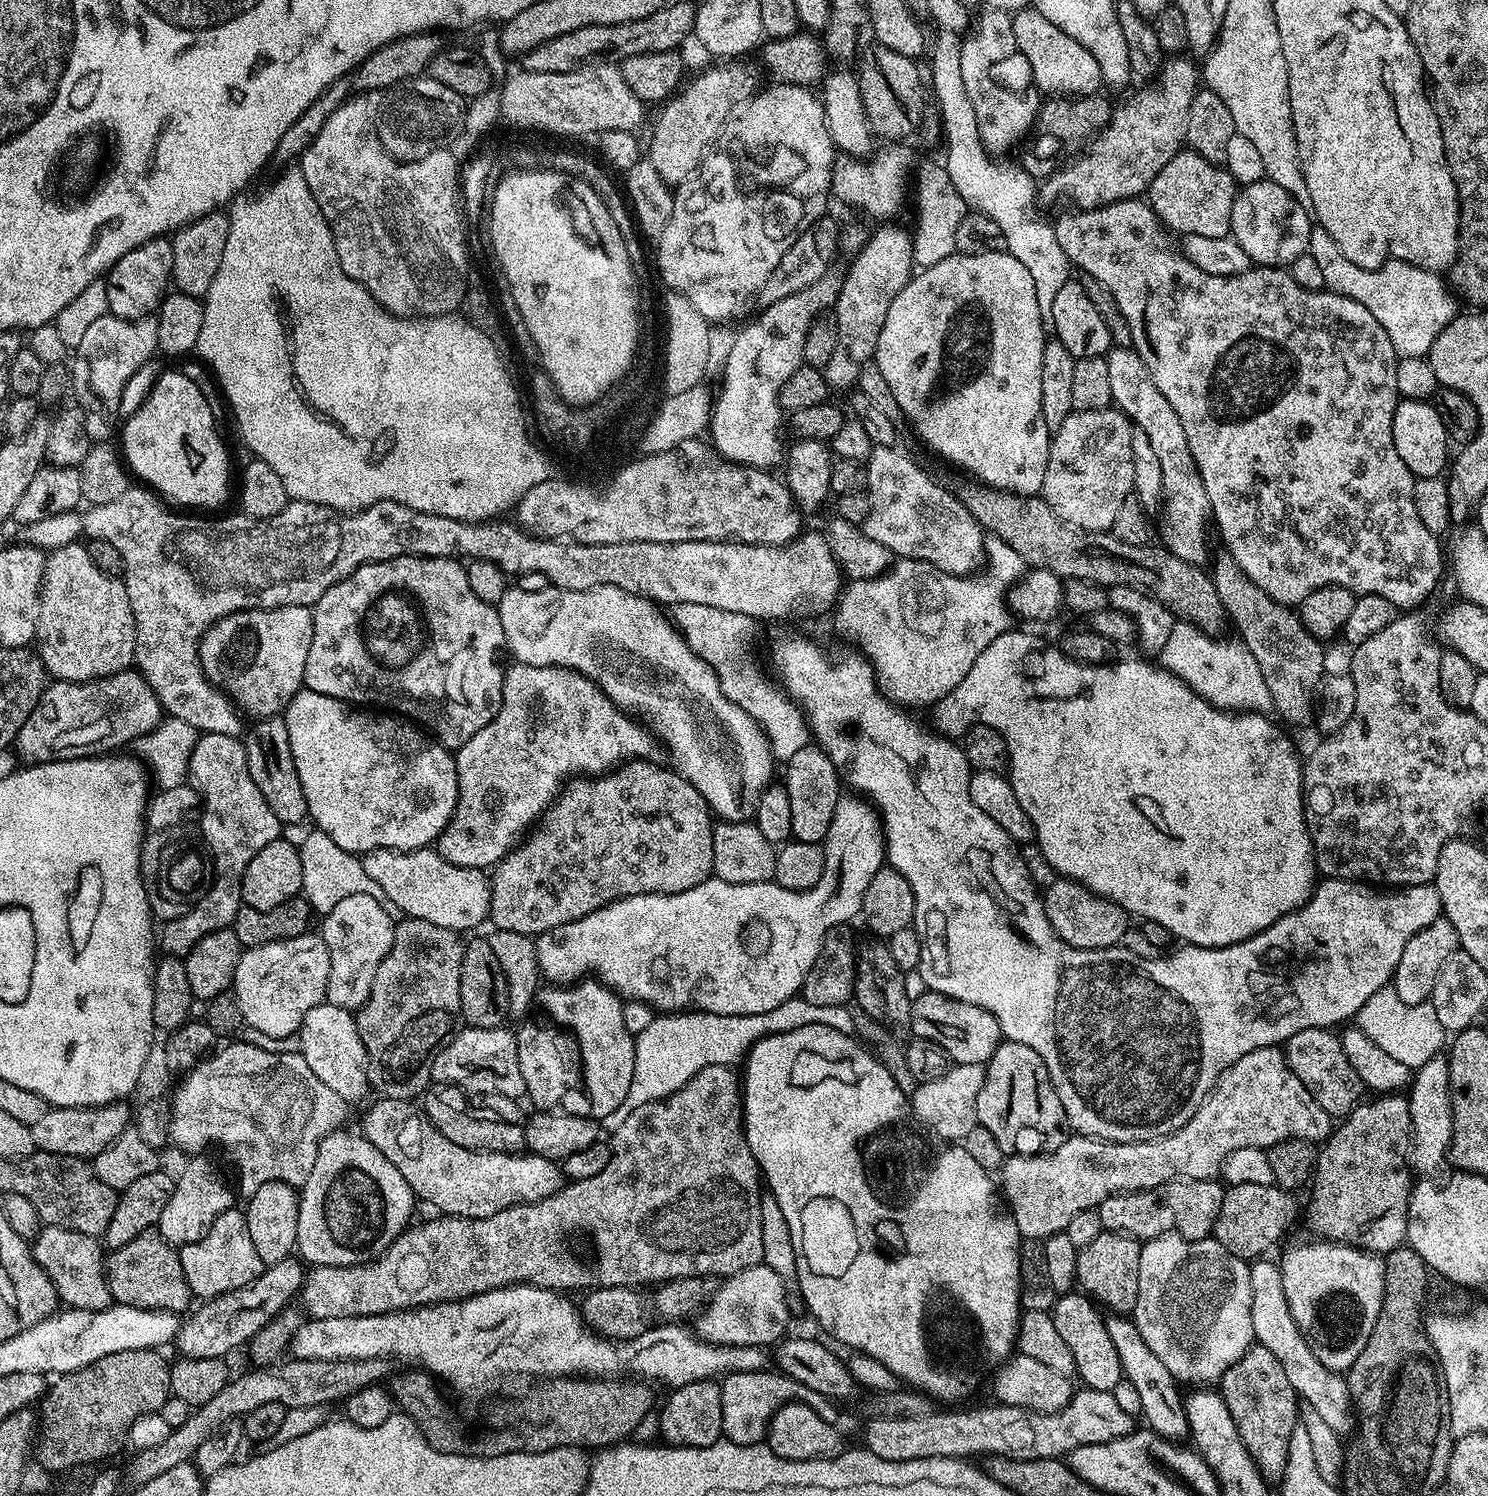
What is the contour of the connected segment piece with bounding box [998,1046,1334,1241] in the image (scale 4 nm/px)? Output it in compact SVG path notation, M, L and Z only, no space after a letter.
M1265 1046L1255 1048L1225 1068L1212 1093L1202 1102L1202 1106L1198 1106L1194 1118L1190 1118L1186 1126L1153 1140L1140 1140L1136 1144L1072 1134L1053 1152L1041 1152L1039 1156L1009 1155L998 1172L998 1184L1007 1211L1012 1213L1021 1237L1045 1241L1049 1236L1065 1231L1074 1214L1091 1208L1099 1209L1100 1203L1108 1196L1150 1190L1171 1180L1210 1180L1221 1175L1226 1158L1234 1154L1234 1150L1267 1150L1290 1138L1323 1142L1332 1135L1333 1127L1333 1117L1328 1116L1322 1106L1318 1106L1310 1090L1306 1090L1306 1086L1302 1086L1302 1082L1288 1068L1285 1053L1279 1047Z

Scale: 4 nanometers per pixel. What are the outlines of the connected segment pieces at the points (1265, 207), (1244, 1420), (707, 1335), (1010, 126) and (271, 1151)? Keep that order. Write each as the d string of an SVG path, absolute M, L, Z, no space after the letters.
M1263 179L1245 184L1236 193L1234 210L1230 214L1232 239L1250 254L1256 266L1290 266L1294 258L1308 251L1310 234L1314 227L1309 209L1298 206L1298 202L1282 186L1273 180Z
M1253 1343L1248 1352L1226 1370L1218 1382L1218 1391L1226 1402L1226 1410L1230 1410L1230 1418L1234 1418L1234 1426L1238 1426L1246 1450L1265 1480L1283 1480L1286 1458L1290 1454L1290 1434L1298 1427L1298 1397L1294 1386L1290 1386L1290 1378L1286 1378L1286 1370L1282 1370L1282 1362L1278 1362L1266 1346Z
M763 1262L727 1277L717 1287L716 1295L695 1317L696 1335L712 1344L726 1346L775 1345L789 1331L788 1288L784 1284L787 1284L785 1277L770 1270Z
M997 8L983 11L960 45L962 77L977 114L980 139L993 157L1000 158L1031 133L1042 100L1032 89L1030 62L1016 50L1011 15Z
M234 1042L225 1043L228 1044L225 1046L225 1048L223 1048L223 1046L217 1047L211 1056L201 1060L200 1063L195 1064L193 1068L189 1068L186 1075L183 1077L183 1079L181 1079L185 1080L181 1082L180 1089L178 1089L173 1096L170 1096L170 1107L172 1109L172 1113L170 1114L171 1143L173 1145L177 1144L182 1151L188 1152L187 1154L204 1154L209 1151L207 1148L210 1147L211 1144L217 1144L217 1146L220 1147L230 1159L232 1159L232 1164L234 1167L236 1167L236 1176L238 1179L240 1179L240 1190L238 1188L238 1192L240 1196L242 1194L241 1197L247 1198L252 1196L254 1194L254 1190L258 1190L258 1186L262 1186L266 1182L286 1182L292 1188L297 1190L303 1189L306 1178L310 1174L310 1170L314 1170L314 1158L318 1158L318 1150L320 1149L322 1138L326 1138L331 1132L335 1132L345 1127L344 1119L346 1119L348 1116L349 1105L342 1098L338 1098L338 1094L334 1094L334 1090L330 1090L330 1086L326 1086L326 1082L321 1082L321 1080L319 1080L318 1074L314 1074L314 1070L310 1070L310 1066L306 1066L306 1058L301 1056L299 1052L288 1052L285 1050L262 1050L258 1046L250 1046L249 1044L245 1044L243 1042L237 1042L237 1044L230 1043Z

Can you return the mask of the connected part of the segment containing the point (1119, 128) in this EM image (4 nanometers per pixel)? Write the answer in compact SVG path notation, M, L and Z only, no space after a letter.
M1179 54L1165 59L1150 86L1140 86L1144 88L1126 97L1124 104L1117 103L1113 107L1112 117L1095 139L1039 185L1041 205L1069 200L1072 203L1069 205L1080 210L1101 208L1119 200L1134 200L1147 193L1158 170L1162 170L1162 166L1166 166L1166 162L1185 147L1188 138L1186 126L1190 106L1201 87L1202 72L1197 61L1195 64L1186 57Z

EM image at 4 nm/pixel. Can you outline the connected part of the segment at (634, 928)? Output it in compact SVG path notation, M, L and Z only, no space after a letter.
M852 794L841 795L838 806L834 810L834 822L830 822L830 830L826 834L824 839L823 848L825 852L825 869L822 870L822 876L818 880L818 884L815 885L812 889L806 889L799 892L798 890L788 890L784 888L779 888L775 883L769 882L766 884L735 884L734 882L726 882L725 880L718 880L715 878L710 878L706 882L702 882L698 886L694 886L690 890L682 890L678 894L673 896L663 896L662 894L638 894L637 896L631 896L630 898L622 898L621 900L615 900L610 902L606 906L602 906L598 910L594 910L590 914L586 914L582 918L578 918L574 922L568 922L562 926L554 926L554 930L549 932L543 932L541 936L535 937L536 941L536 957L538 958L538 966L540 967L540 975L545 981L551 982L556 986L567 986L573 982L579 982L588 977L595 977L599 980L601 984L611 988L617 996L623 998L625 1001L629 1000L641 1000L643 1004L649 1004L653 1010L659 1010L664 1014L675 1014L681 1010L695 1009L697 1012L709 1012L710 1014L726 1014L727 1016L745 1016L746 1014L766 1014L766 1010L774 1010L778 1006L782 1006L782 1002L793 999L803 989L804 983L808 973L811 970L811 967L814 966L815 959L818 958L819 951L822 950L823 940L828 934L835 928L847 925L850 921L861 915L864 911L864 895L866 894L866 886L870 886L871 880L874 879L874 874L878 874L880 868L885 867L886 864L886 845L884 842L884 829L880 822L880 817L873 805L869 803L867 799L857 798Z

